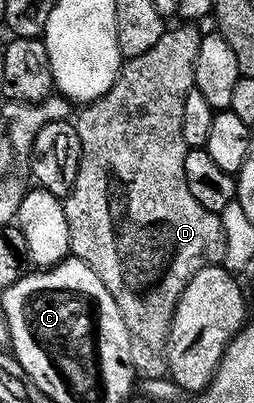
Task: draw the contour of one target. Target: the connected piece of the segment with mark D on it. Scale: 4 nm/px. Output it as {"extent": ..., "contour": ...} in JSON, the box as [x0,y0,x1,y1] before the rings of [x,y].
{"extent":[63,22,226,379],"contour":[[[188,22],[181,23],[179,26],[181,28],[169,27],[164,31],[162,38],[158,38],[158,42],[154,42],[154,46],[150,46],[150,50],[146,50],[146,54],[127,57],[121,63],[120,73],[114,86],[110,86],[110,90],[106,90],[104,96],[99,96],[97,100],[85,103],[81,107],[84,109],[81,110],[80,117],[78,117],[78,112],[74,120],[80,139],[78,174],[74,178],[74,186],[68,191],[67,196],[63,197],[66,226],[70,234],[68,246],[71,255],[86,262],[86,266],[90,266],[90,270],[94,270],[94,274],[98,274],[98,278],[102,278],[102,286],[106,286],[106,290],[110,290],[110,298],[114,298],[114,302],[118,302],[118,310],[126,322],[126,330],[132,336],[132,363],[137,373],[146,379],[158,379],[168,372],[168,363],[161,356],[170,330],[170,322],[174,318],[174,310],[182,290],[186,290],[190,278],[194,278],[194,274],[206,265],[223,265],[226,254],[226,234],[223,230],[221,217],[215,212],[206,210],[206,206],[199,204],[194,199],[194,194],[190,194],[190,186],[186,186],[184,159],[189,148],[184,145],[182,138],[182,105],[186,103],[186,94],[194,86],[192,82],[194,58],[198,58],[198,42],[202,32],[201,29],[196,29],[199,27]]]}

